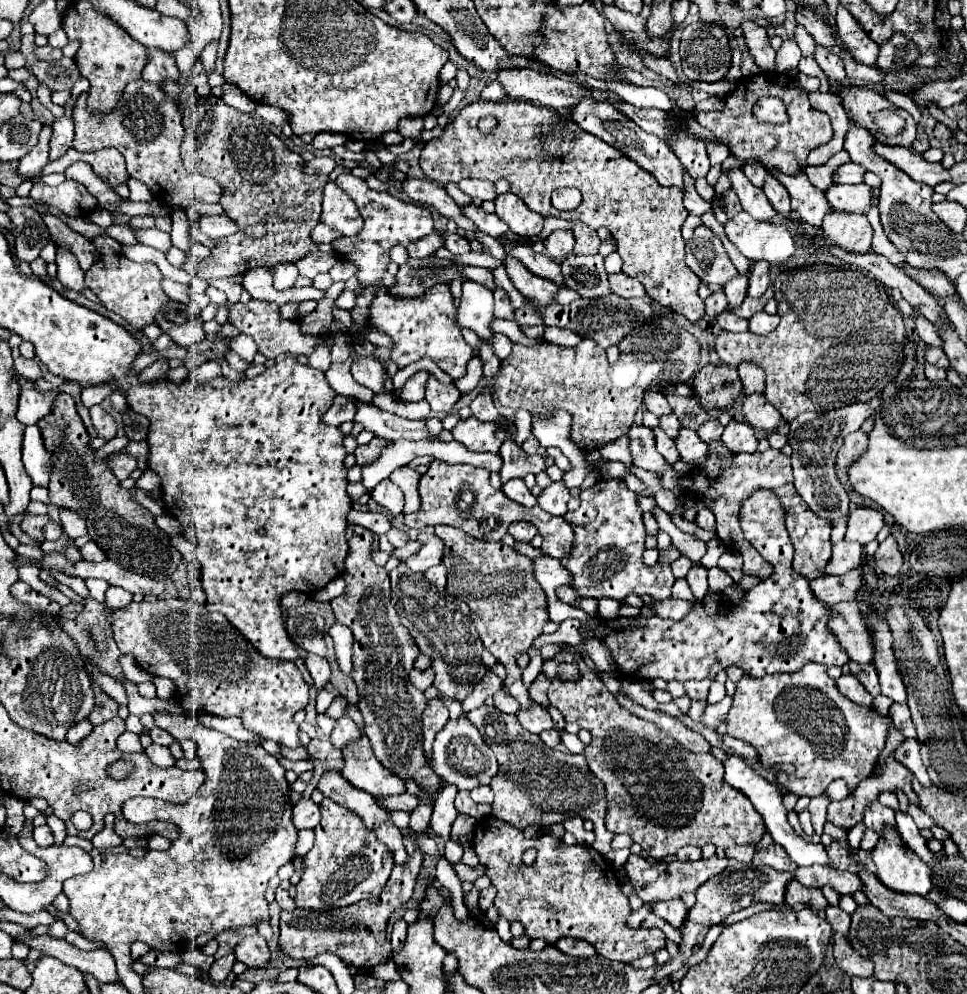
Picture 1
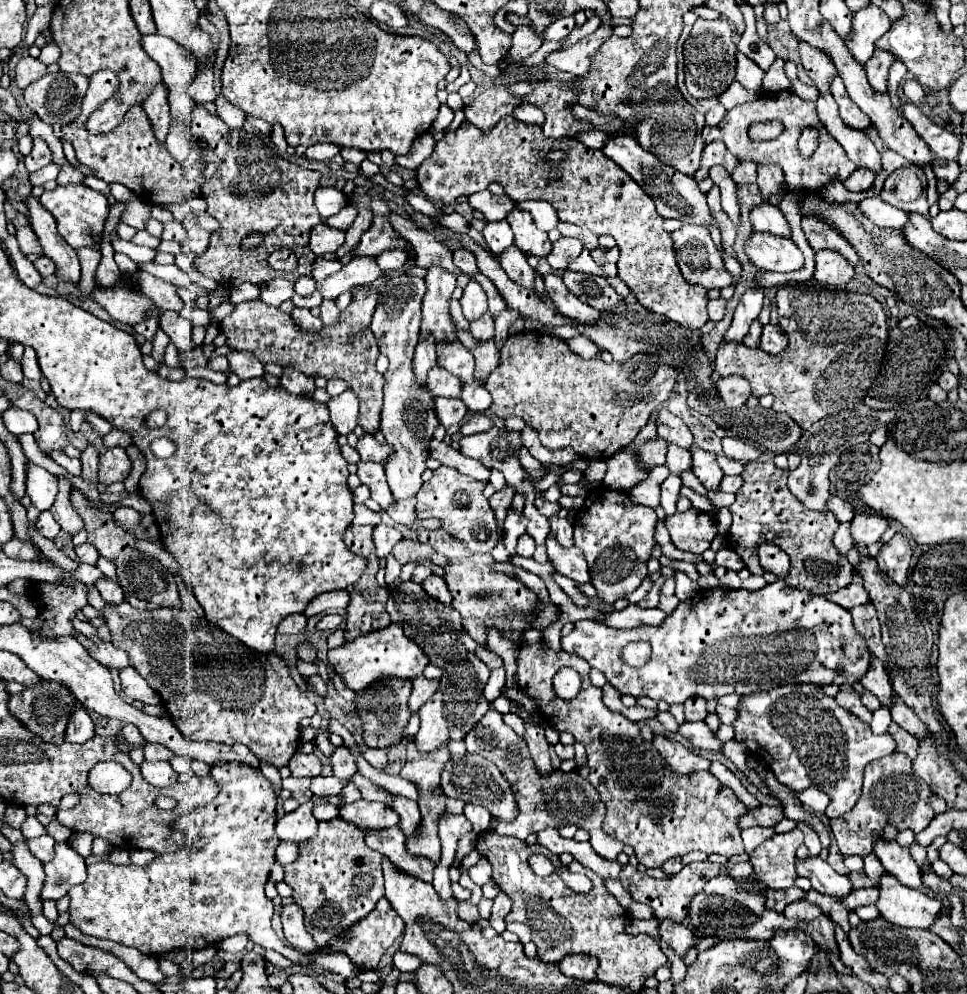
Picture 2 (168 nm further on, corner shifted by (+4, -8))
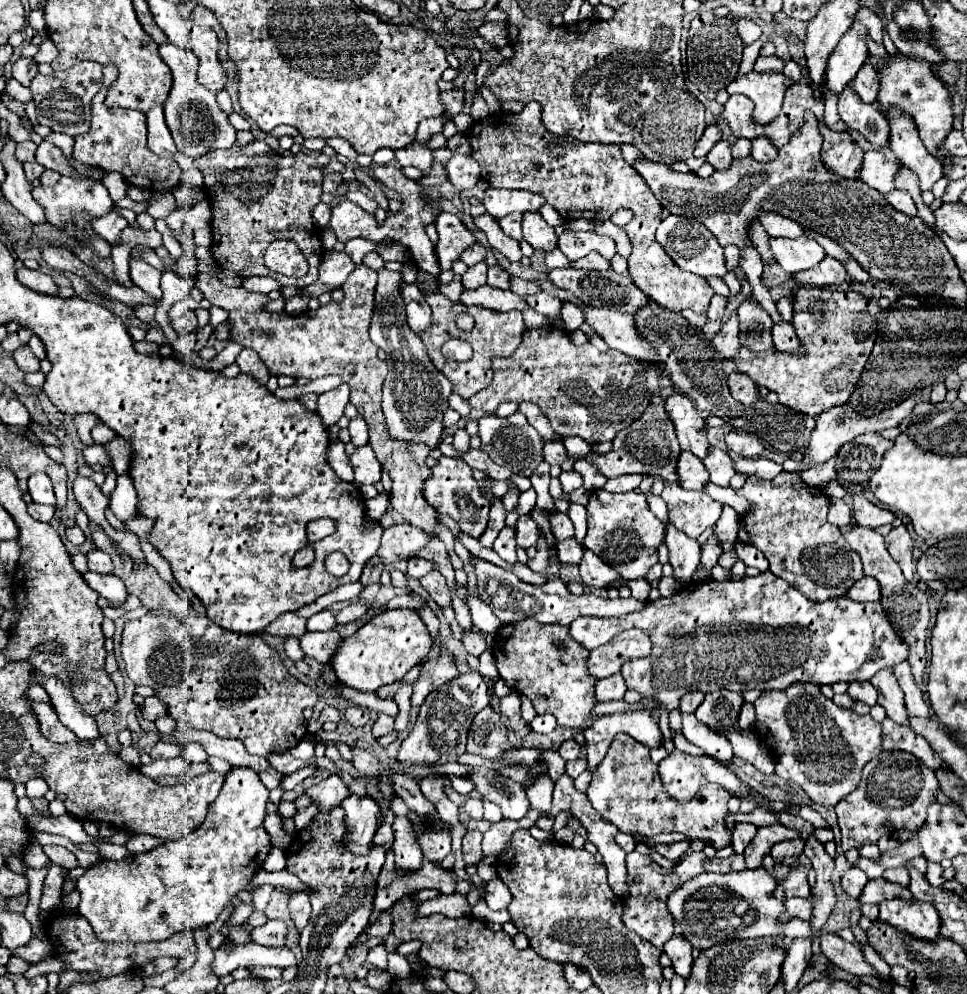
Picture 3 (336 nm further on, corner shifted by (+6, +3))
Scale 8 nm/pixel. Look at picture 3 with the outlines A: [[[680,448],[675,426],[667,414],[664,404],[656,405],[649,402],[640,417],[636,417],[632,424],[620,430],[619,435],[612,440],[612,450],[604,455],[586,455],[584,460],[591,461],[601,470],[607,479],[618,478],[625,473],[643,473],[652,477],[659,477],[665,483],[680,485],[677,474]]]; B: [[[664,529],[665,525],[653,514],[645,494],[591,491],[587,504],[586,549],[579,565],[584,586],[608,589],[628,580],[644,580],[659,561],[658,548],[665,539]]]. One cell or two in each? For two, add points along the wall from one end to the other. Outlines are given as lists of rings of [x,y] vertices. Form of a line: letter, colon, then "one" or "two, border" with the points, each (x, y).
A: one
B: two, border (586, 549), (590, 549), (610, 564), (625, 580)

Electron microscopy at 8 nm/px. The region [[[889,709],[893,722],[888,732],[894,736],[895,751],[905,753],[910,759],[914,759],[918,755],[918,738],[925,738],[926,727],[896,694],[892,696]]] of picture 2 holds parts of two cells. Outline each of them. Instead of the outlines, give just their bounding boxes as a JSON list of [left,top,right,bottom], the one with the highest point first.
[[889,694,927,738],[888,722,919,759]]

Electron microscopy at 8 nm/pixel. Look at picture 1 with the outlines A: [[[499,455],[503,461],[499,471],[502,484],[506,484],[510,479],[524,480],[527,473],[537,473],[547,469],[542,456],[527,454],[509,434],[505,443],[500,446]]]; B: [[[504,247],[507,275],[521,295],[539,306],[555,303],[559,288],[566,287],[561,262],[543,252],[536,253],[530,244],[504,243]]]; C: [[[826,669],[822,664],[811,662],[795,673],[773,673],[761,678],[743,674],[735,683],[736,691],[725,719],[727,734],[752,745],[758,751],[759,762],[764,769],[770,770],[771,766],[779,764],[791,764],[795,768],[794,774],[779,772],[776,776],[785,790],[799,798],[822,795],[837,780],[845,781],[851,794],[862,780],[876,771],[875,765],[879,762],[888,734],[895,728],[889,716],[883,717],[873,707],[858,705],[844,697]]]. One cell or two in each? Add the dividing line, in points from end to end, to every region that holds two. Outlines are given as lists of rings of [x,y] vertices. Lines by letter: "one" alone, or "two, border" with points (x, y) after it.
A: one
B: two, border (507, 255), (514, 256), (532, 272), (548, 278), (558, 288)
C: one

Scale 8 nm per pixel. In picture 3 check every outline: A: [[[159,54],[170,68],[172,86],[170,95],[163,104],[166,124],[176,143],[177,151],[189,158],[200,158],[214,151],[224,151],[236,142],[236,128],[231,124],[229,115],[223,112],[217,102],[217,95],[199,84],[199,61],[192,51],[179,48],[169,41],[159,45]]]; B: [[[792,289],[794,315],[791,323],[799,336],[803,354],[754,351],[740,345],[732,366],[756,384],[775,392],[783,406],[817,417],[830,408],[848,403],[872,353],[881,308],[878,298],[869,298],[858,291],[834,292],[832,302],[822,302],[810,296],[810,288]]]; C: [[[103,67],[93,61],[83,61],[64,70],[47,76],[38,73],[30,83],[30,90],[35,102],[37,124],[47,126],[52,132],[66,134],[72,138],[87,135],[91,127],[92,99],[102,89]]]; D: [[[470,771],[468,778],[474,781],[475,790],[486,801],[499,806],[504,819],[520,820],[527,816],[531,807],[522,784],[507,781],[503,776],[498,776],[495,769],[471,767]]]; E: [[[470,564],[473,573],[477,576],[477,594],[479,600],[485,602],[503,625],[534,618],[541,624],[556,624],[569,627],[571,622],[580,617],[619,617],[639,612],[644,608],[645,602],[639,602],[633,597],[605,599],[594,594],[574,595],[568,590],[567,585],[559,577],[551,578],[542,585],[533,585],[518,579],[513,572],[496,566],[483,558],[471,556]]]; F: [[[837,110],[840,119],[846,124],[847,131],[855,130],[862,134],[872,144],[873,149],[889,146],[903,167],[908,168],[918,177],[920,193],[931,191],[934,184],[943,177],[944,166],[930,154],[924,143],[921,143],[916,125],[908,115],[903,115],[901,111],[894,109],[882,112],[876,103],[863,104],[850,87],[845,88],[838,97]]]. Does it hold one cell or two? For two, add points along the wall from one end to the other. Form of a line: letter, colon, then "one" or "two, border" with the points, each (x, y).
A: one
B: one
C: one
D: one
E: one
F: two, border (882, 112), (889, 126), (889, 145)

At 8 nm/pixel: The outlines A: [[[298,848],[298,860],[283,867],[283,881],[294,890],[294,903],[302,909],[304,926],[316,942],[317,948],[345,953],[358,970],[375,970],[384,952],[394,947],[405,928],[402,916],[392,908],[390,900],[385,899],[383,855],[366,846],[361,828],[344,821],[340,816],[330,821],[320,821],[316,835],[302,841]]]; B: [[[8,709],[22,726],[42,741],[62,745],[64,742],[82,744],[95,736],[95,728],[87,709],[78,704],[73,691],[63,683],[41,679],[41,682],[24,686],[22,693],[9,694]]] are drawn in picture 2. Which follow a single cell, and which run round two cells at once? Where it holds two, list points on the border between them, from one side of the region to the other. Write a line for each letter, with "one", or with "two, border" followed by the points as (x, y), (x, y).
A: two, border (384, 898), (380, 898), (368, 914), (351, 923), (341, 933), (331, 938), (324, 948)
B: two, border (79, 705), (69, 717), (65, 727), (65, 741)

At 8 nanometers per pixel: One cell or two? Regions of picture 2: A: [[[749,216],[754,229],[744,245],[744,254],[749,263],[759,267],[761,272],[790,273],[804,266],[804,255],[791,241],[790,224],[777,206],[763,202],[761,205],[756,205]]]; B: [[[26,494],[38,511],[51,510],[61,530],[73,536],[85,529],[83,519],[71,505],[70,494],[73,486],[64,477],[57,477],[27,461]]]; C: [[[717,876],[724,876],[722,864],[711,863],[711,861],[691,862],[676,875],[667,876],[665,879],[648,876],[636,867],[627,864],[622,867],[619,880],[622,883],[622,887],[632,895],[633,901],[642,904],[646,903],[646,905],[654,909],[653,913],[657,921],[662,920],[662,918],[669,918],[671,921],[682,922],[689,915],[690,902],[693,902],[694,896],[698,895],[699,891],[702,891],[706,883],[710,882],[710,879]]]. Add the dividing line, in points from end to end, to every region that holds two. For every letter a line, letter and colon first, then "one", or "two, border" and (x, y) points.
A: two, border (753, 231), (765, 231), (790, 238)
B: two, border (58, 477), (58, 490), (50, 507), (51, 509)
C: one

